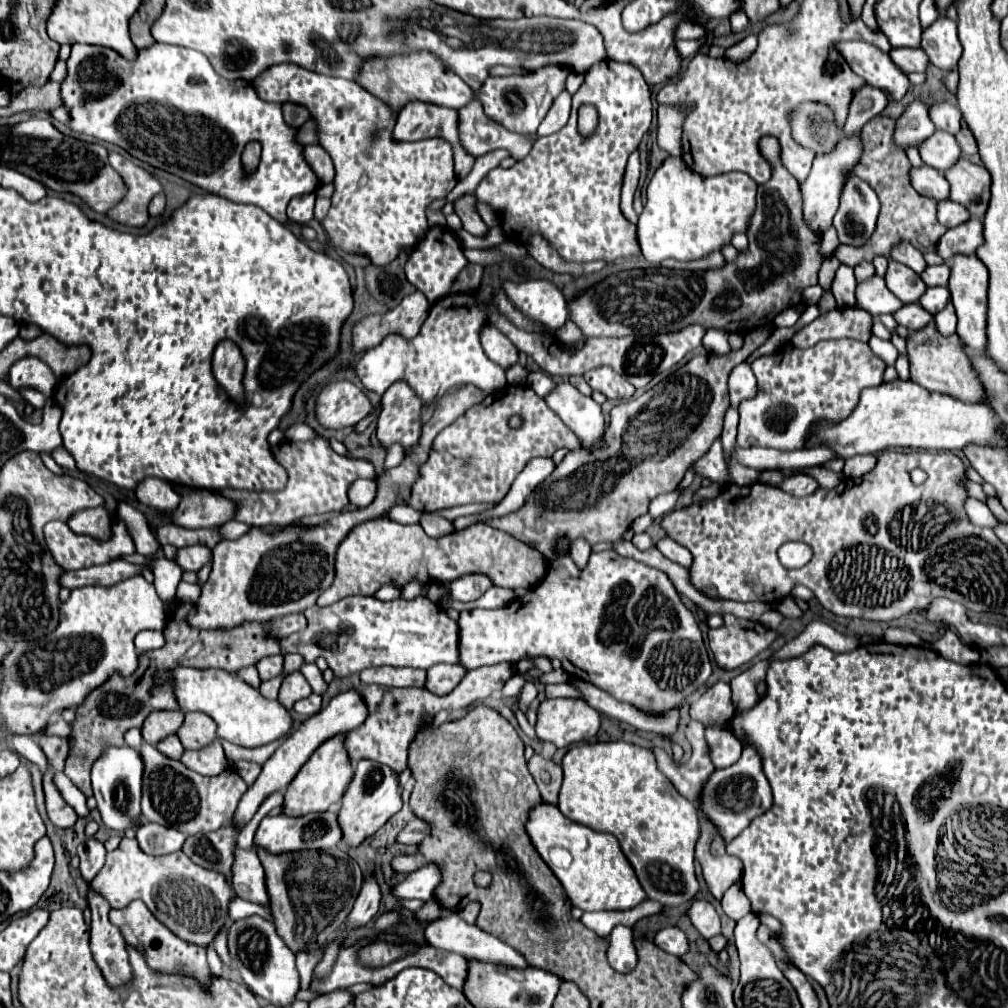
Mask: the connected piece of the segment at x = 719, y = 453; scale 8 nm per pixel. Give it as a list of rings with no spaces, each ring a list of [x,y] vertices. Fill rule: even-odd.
[[[717,439],[711,449],[693,465],[693,469],[697,471],[697,475],[707,477],[711,481],[717,481],[719,485],[727,485],[729,483],[729,467],[723,459],[723,447],[721,447],[721,439]]]

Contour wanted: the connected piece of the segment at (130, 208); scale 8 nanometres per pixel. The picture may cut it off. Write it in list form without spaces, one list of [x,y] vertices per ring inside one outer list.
[[[115,151],[109,153],[109,163],[123,177],[123,181],[129,187],[123,201],[117,203],[109,211],[109,217],[123,225],[129,225],[129,227],[145,225],[147,223],[147,205],[159,191],[163,191],[161,183],[155,177],[151,177],[145,169],[137,167],[129,159],[123,159],[123,155],[119,155]]]

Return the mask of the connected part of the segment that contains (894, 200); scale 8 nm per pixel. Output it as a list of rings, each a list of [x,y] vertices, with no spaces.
[[[873,117],[863,127],[863,157],[861,157],[859,165],[855,167],[855,175],[859,175],[859,179],[867,181],[869,187],[877,193],[877,197],[881,201],[881,211],[879,211],[879,219],[877,219],[877,229],[863,247],[853,247],[853,245],[837,247],[835,257],[841,263],[851,265],[851,267],[859,265],[861,261],[871,263],[879,255],[891,259],[891,247],[899,245],[901,241],[911,243],[921,253],[935,251],[937,239],[947,231],[937,221],[937,215],[935,215],[937,201],[931,197],[919,195],[911,187],[911,177],[909,177],[911,163],[901,149],[893,147],[893,143],[891,143],[893,129],[895,129],[895,121],[889,117]]]

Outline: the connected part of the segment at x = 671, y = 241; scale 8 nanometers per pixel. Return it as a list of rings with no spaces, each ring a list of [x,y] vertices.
[[[667,157],[649,181],[647,203],[637,223],[643,257],[649,263],[653,263],[653,267],[659,267],[659,263],[665,259],[695,261],[711,255],[711,251],[721,251],[725,245],[731,245],[735,233],[747,233],[747,221],[755,213],[755,195],[757,195],[757,183],[749,175],[743,175],[741,171],[703,177],[687,169],[681,157]]]

